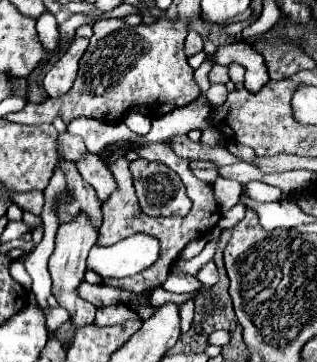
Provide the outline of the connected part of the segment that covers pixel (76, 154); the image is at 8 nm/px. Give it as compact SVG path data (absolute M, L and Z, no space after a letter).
M58 134L58 148L62 148L66 160L74 160L74 162L76 162L76 158L82 158L84 154L92 154L86 148L84 140L78 136L72 136L72 134Z

